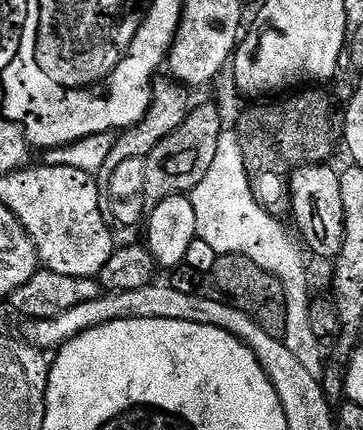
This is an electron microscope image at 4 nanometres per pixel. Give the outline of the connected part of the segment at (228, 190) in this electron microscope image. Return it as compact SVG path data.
M222 128L211 171L203 175L202 182L194 187L191 196L197 235L209 246L215 247L218 255L243 255L251 259L251 263L259 263L259 267L269 268L284 278L285 289L288 290L287 327L283 338L285 346L309 374L324 378L327 361L321 358L323 346L319 339L315 339L315 330L311 327L311 292L309 277L305 274L306 254L298 238L285 230L286 222L271 216L255 199L249 186L247 167L243 163L243 147L237 138L236 128Z

